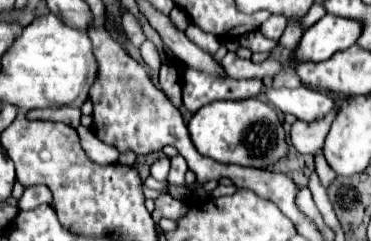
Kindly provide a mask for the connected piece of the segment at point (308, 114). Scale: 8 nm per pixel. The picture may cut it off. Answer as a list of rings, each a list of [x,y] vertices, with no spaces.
[[[303,85],[297,89],[267,87],[265,97],[275,109],[279,109],[281,113],[291,113],[301,121],[315,121],[333,109],[331,97],[311,91]]]

